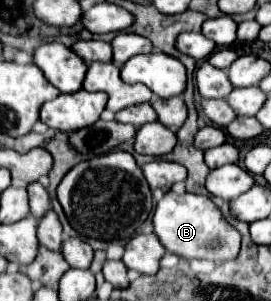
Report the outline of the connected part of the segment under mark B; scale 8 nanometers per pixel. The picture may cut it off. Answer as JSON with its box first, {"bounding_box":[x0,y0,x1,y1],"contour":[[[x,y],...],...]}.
{"bounding_box":[153,191,241,263],"contour":[[[169,191],[157,203],[153,225],[163,247],[185,259],[209,259],[215,263],[231,261],[239,255],[241,233],[223,217],[219,207],[205,195]]]}

